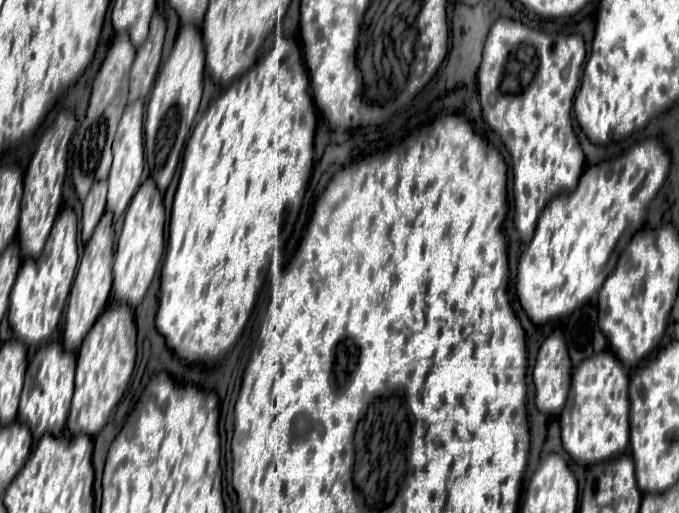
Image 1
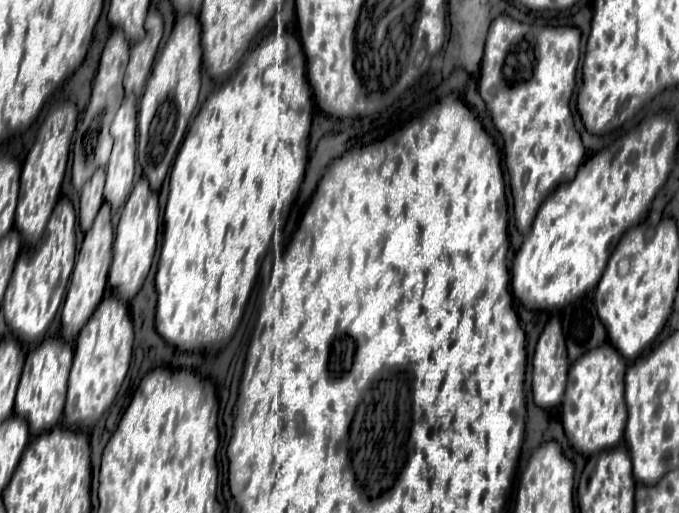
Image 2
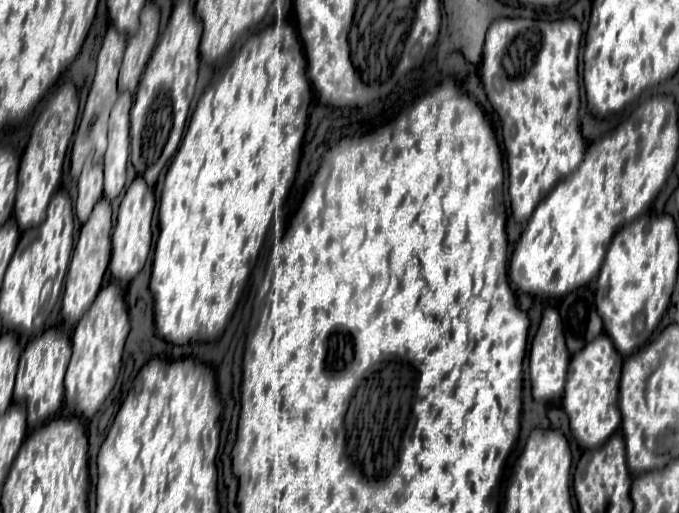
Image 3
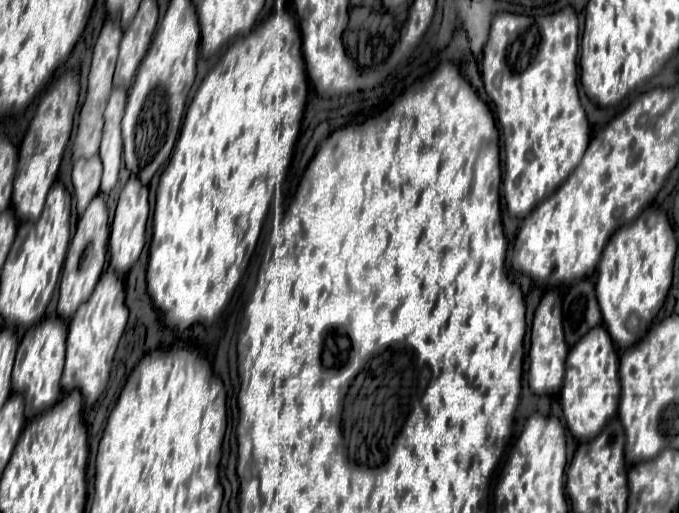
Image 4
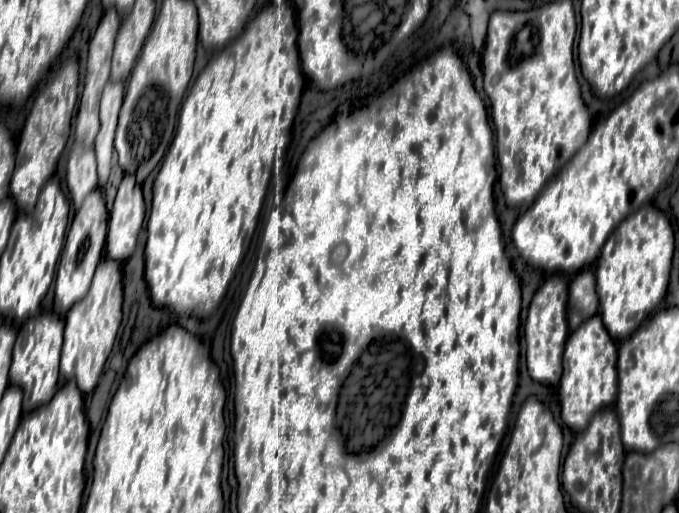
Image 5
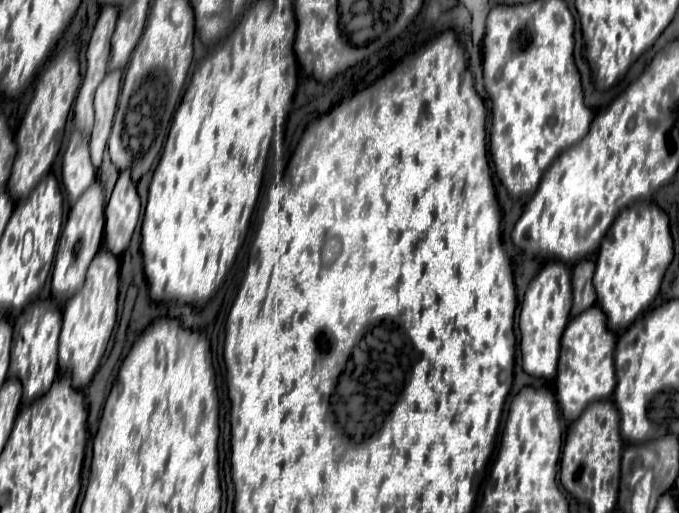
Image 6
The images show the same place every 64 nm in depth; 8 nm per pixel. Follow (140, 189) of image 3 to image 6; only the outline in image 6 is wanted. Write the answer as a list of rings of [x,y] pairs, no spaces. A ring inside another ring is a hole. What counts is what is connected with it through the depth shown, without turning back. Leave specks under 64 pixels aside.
[[[120,172],[104,216],[104,244],[114,256],[120,256],[126,250],[140,216],[140,198],[136,194],[136,184],[132,182],[130,172]]]

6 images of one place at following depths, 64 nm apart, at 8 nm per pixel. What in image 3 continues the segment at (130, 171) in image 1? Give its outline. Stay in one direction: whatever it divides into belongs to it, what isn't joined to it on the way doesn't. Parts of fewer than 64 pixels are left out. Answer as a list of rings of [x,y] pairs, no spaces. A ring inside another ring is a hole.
[[[120,92],[112,106],[108,120],[108,148],[104,154],[104,198],[114,200],[126,182],[126,164],[130,154],[128,138],[128,112],[132,106],[132,94]]]

